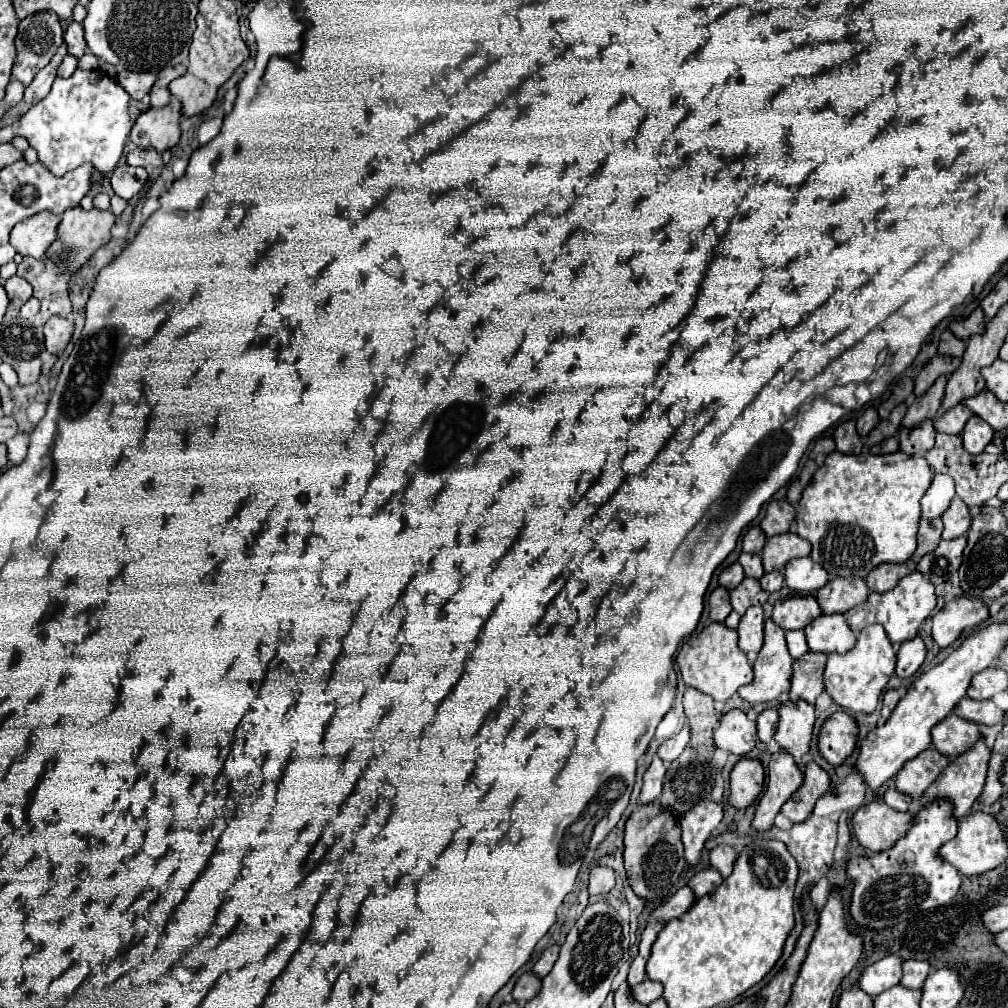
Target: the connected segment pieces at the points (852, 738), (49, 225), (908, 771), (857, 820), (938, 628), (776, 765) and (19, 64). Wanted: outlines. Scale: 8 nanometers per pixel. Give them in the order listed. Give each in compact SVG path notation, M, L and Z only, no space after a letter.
M837 711L831 719L825 721L819 733L819 751L831 765L841 765L857 745L859 727L845 713Z
M41 211L31 219L17 223L11 231L11 245L23 257L29 255L33 259L43 259L47 247L57 239L57 225L61 217L51 211Z
M927 749L907 765L903 765L899 775L895 777L895 787L917 801L949 763L951 759L941 755L937 749Z
M873 801L857 809L857 813L853 815L853 831L865 849L881 853L891 849L893 843L911 829L913 821L913 811L901 813L887 807L885 803Z
M955 597L933 617L933 641L939 647L951 645L965 629L973 629L989 617L989 609L981 599Z
M781 749L777 753L773 753L771 763L769 763L767 789L759 801L751 827L755 831L769 831L773 827L773 821L775 821L777 813L781 811L783 803L787 799L791 799L791 795L801 785L803 785L803 775L797 769L793 757Z
M43 11L19 21L19 33L15 37L17 61L13 67L13 77L23 85L29 85L33 77L51 61L61 43L63 27L55 13Z

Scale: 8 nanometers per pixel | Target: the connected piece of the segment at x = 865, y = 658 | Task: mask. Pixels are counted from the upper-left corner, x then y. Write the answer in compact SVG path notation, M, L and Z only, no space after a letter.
M869 625L861 631L857 645L849 653L829 655L829 661L823 673L823 685L825 685L825 691L831 695L831 699L843 709L849 709L855 713L871 713L877 707L879 693L885 689L893 673L895 673L893 645L887 639L887 633L883 631L883 627Z

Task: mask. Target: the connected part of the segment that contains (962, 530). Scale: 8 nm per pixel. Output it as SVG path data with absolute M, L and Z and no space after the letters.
M955 497L951 507L941 517L941 521L943 521L943 539L955 539L955 537L965 535L971 525L967 505L963 501L959 501L959 497Z

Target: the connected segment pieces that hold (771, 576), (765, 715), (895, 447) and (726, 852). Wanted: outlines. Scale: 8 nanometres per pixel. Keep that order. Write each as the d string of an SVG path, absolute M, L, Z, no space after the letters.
M781 571L765 573L765 575L759 579L761 587L763 587L765 591L769 591L769 593L773 593L773 591L779 591L779 589L781 589L781 585L783 585L783 581L785 581L785 577L783 577L783 573L781 573Z
M765 709L763 713L759 713L759 717L757 717L757 731L759 731L759 739L763 743L769 743L773 739L777 721L779 721L779 713L775 709Z
M889 437L883 443L879 443L879 447L873 447L871 453L895 453L899 451L899 439L897 437Z
M719 845L719 847L711 849L709 859L711 859L711 867L717 869L723 877L727 877L733 871L733 863L737 859L737 851L733 847L729 847L729 845Z

